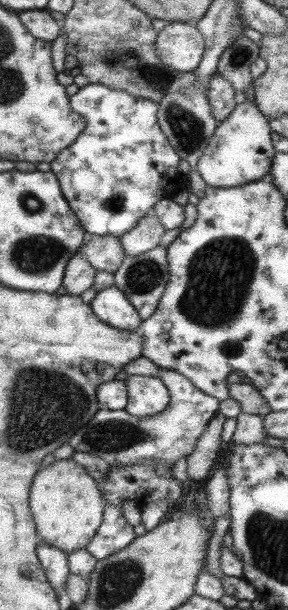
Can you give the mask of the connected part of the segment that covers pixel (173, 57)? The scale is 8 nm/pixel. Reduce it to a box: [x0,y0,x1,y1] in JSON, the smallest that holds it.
[155,21,204,72]

